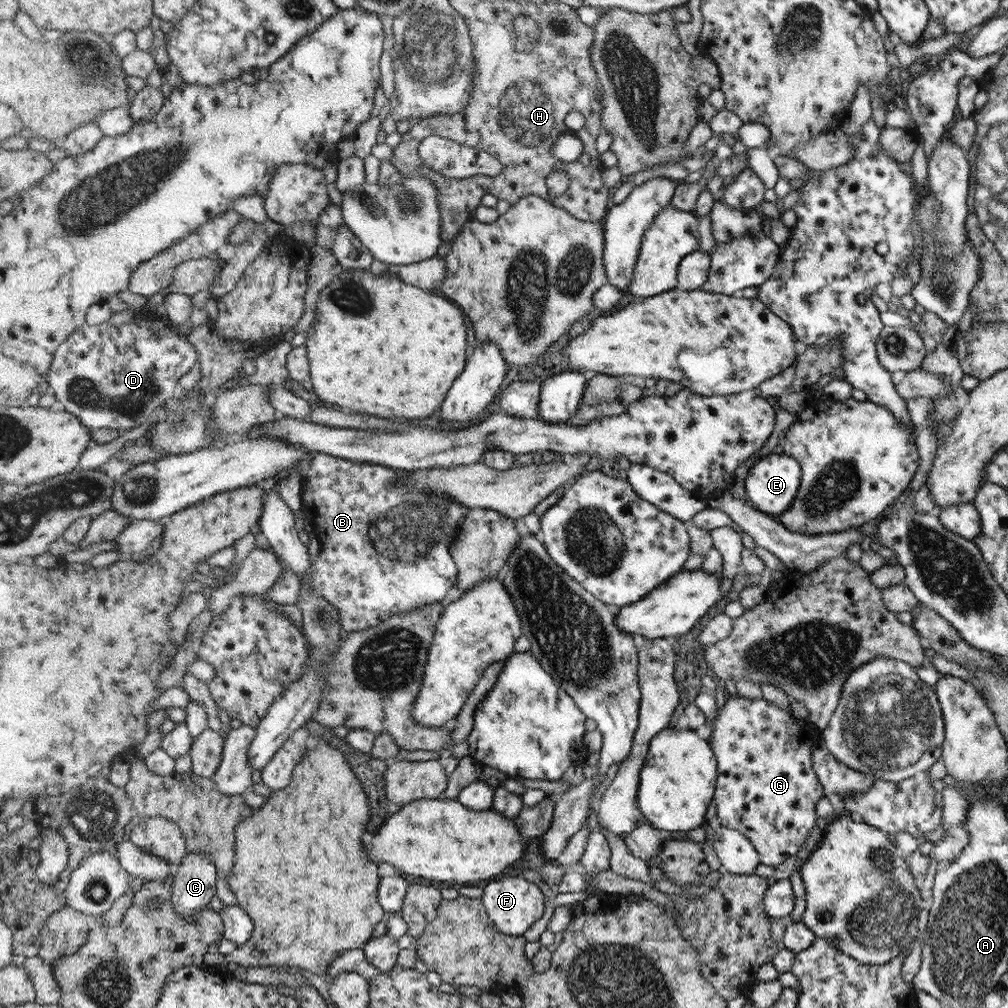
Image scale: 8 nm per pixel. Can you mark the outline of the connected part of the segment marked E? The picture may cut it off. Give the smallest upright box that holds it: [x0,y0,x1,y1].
[745,454,802,518]

